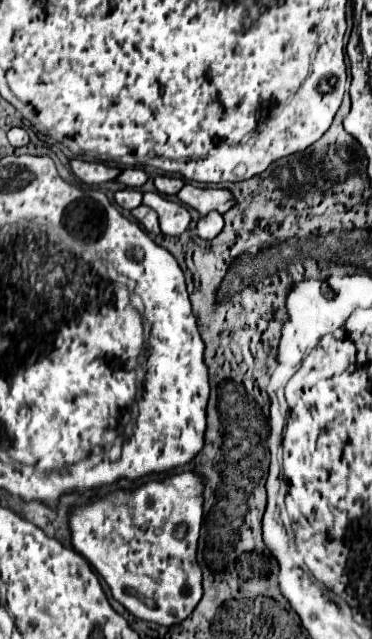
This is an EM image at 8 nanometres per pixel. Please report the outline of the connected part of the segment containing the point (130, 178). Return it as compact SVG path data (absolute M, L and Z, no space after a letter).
M126 168L126 170L122 170L122 174L118 176L118 182L126 184L126 186L130 186L130 188L140 188L140 186L144 186L144 184L148 182L148 176L146 176L146 172L140 170L140 168Z

